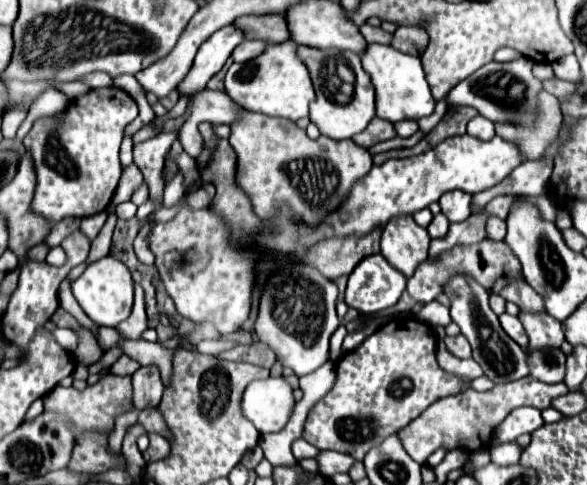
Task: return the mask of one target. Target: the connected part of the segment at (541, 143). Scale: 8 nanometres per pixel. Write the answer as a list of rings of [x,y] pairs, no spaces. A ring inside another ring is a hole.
[[[544,92],[542,96],[542,114],[532,128],[512,128],[512,124],[496,124],[498,136],[516,144],[526,160],[538,160],[544,156],[546,148],[554,142],[560,128],[560,102]]]

